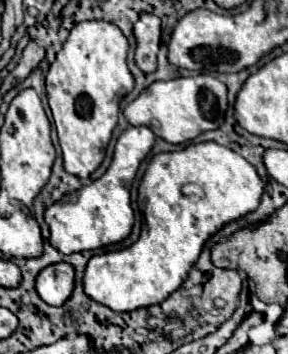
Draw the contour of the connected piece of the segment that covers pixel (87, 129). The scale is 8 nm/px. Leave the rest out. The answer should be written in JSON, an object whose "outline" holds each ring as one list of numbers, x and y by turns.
{"outline":[[83,21,75,25,63,45,63,49,57,53,55,63,49,67,47,73,47,98,53,113,53,121,59,133,59,145,63,153,65,171,71,175,77,175,81,179,87,179,105,159,105,149,109,145,111,133,117,125,119,115,119,103,113,103,119,93,129,93,133,89,133,75,127,67,127,51,129,43,121,29,109,21]]}

